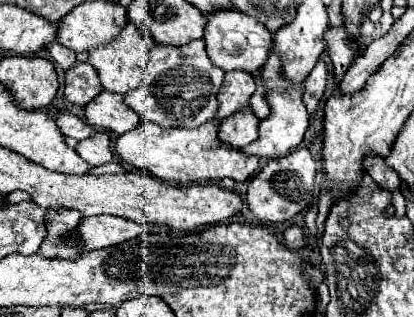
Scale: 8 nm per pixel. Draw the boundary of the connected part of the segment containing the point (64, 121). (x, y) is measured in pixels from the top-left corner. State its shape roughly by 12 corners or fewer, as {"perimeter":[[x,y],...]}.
{"perimeter":[[59,114],[55,124],[63,136],[89,138],[95,128],[73,114]]}

